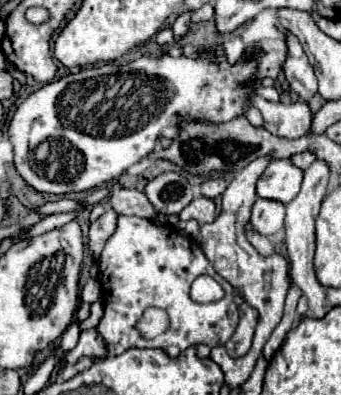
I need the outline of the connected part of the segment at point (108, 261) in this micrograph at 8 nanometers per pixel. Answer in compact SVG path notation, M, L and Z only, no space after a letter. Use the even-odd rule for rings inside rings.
M120 215L116 231L106 241L98 265L104 291L104 315L96 329L104 337L108 355L120 355L130 347L162 347L170 357L176 357L190 345L224 345L238 327L240 313L232 301L232 285L214 271L198 243L170 227L156 225L142 217ZM200 275L214 277L226 291L224 299L206 305L192 301L190 285ZM146 307L162 307L170 317L168 331L154 339L144 339L136 329Z

